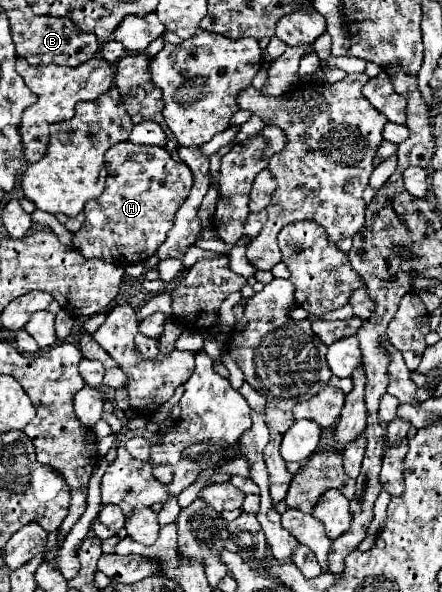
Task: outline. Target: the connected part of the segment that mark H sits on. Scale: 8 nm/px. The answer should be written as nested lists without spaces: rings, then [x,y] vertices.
[[[129,141],[113,145],[105,153],[105,163],[109,169],[107,187],[93,201],[97,205],[93,205],[91,201],[85,205],[85,223],[73,235],[73,247],[87,259],[95,257],[101,261],[111,261],[111,263],[121,263],[121,265],[143,263],[151,255],[155,255],[159,245],[167,239],[167,231],[173,227],[175,213],[187,199],[187,193],[191,191],[191,185],[193,185],[191,169],[185,163],[171,159],[169,151],[163,147],[133,145]]]

